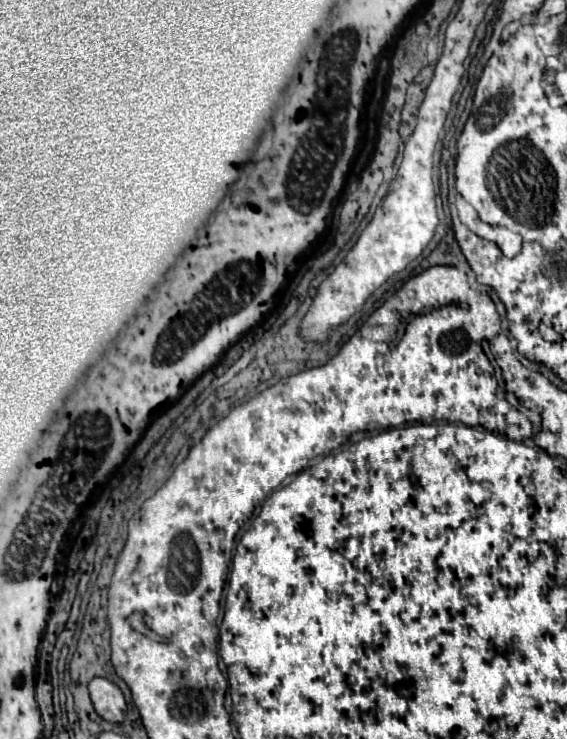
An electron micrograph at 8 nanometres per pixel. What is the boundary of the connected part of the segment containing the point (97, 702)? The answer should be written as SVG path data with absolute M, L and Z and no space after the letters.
M94 678L90 682L90 698L96 712L108 722L122 722L126 718L126 700L122 690L108 678Z

